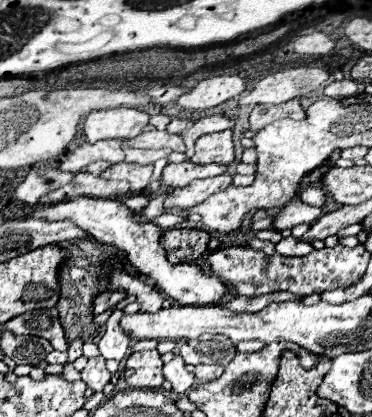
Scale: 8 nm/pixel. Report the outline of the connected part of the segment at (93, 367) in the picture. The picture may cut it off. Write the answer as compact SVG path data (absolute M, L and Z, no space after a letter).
M102 356L98 358L90 358L86 368L80 372L82 382L86 382L88 388L92 388L94 392L102 392L102 388L110 382L110 372L106 370L106 360Z

